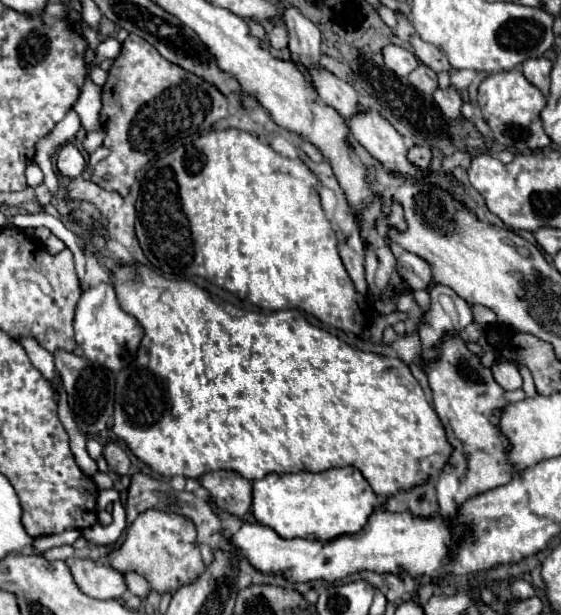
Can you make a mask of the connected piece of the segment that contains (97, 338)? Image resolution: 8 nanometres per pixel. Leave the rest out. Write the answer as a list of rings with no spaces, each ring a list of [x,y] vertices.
[[[99,283],[97,287],[83,289],[75,307],[73,327],[75,327],[75,341],[79,347],[83,347],[85,357],[113,371],[121,371],[125,365],[133,361],[139,341],[143,337],[143,329],[137,323],[137,319],[119,307],[111,283]]]

